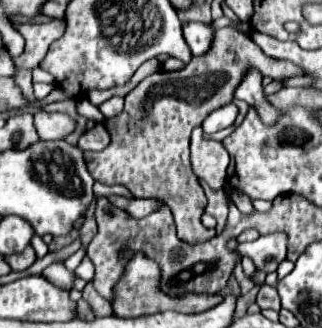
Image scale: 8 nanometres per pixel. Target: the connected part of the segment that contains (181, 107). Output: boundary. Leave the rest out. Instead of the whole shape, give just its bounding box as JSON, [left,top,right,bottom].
[84,29,298,243]

